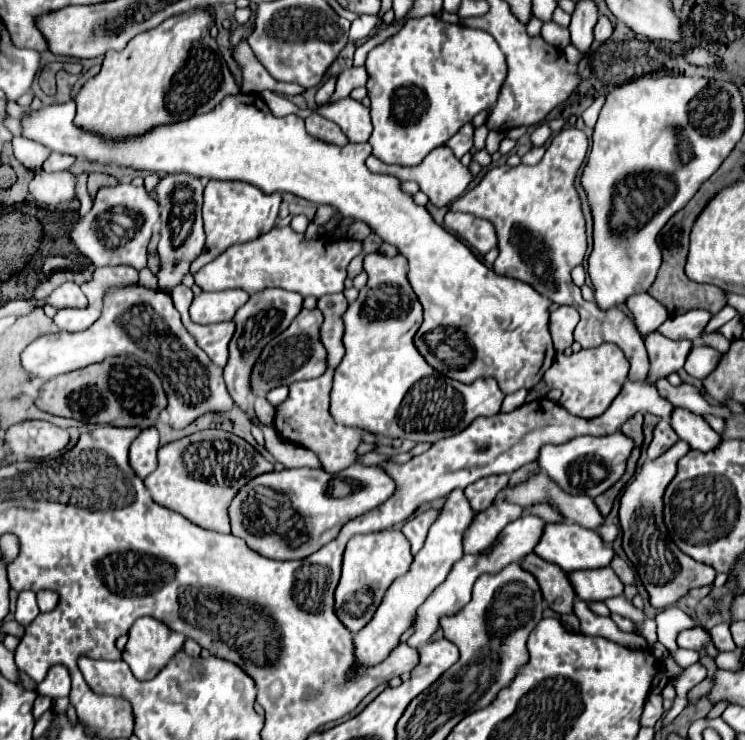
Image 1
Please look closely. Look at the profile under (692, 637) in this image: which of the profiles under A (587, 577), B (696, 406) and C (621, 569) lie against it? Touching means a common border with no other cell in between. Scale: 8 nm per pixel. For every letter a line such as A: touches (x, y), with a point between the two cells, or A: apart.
A: apart
B: apart
C: apart

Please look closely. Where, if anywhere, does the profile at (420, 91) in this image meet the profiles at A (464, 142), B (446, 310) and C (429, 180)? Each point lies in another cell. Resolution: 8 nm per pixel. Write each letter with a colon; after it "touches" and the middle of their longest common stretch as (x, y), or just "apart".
A: touches (457, 131)
B: touches (371, 147)
C: touches (403, 164)

